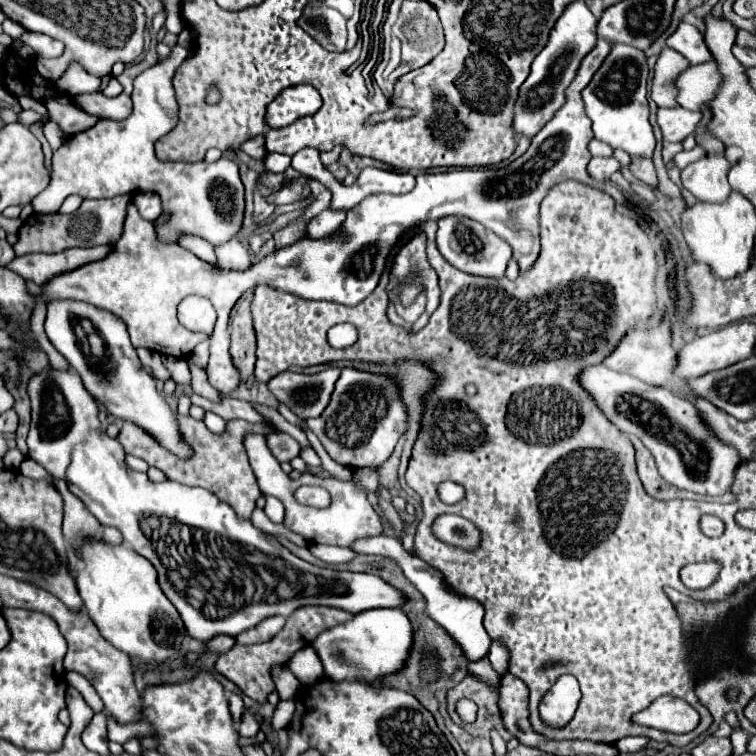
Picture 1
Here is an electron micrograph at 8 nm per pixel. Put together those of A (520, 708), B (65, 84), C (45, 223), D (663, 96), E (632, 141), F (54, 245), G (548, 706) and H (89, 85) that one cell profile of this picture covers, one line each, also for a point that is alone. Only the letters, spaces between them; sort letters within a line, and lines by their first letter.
A
B H
C F
D
E
G

